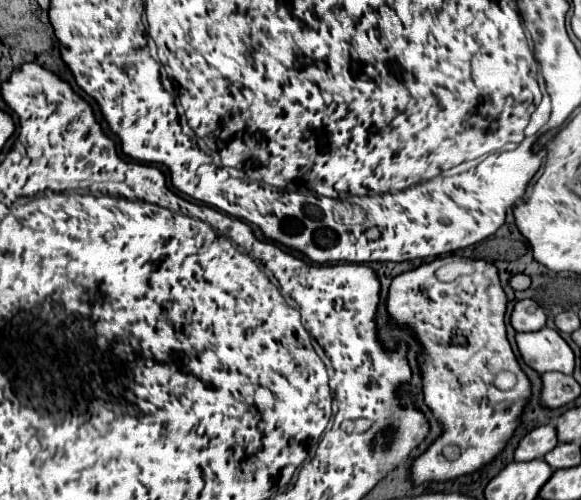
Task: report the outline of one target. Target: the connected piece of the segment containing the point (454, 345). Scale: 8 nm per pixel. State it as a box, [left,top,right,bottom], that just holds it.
[387,258,531,482]

